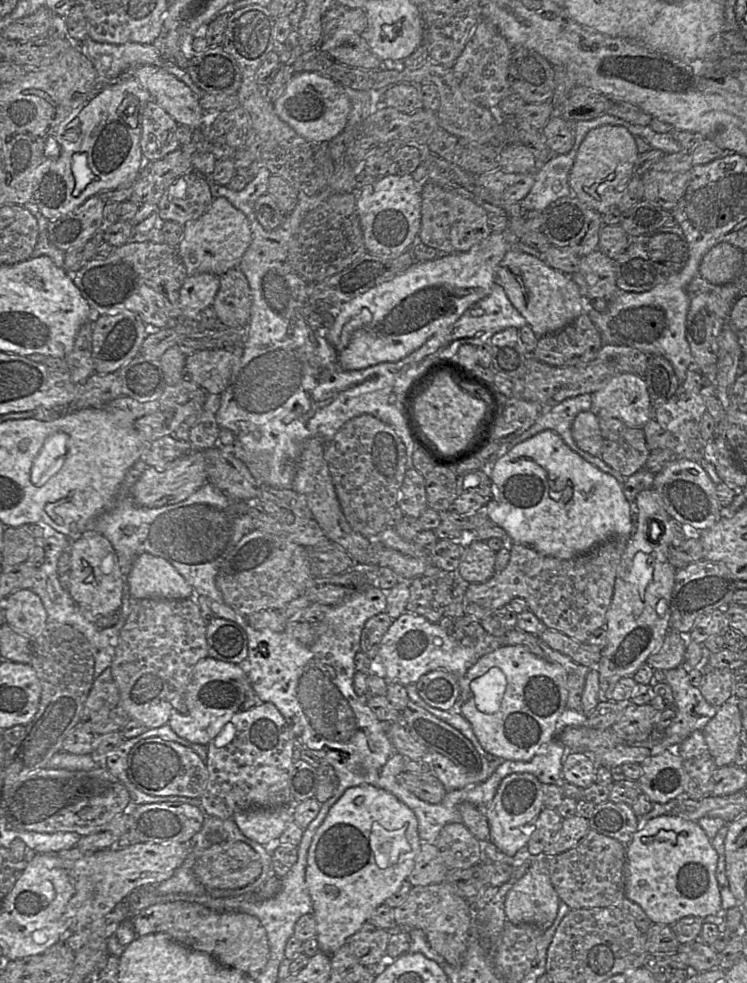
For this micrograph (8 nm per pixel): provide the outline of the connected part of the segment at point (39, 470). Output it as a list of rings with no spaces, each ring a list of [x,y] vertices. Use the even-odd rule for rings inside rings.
[[[64,432],[53,433],[46,439],[32,466],[31,482],[35,486],[43,485],[40,478],[52,465],[59,466],[60,470],[67,453],[67,441],[68,435]]]

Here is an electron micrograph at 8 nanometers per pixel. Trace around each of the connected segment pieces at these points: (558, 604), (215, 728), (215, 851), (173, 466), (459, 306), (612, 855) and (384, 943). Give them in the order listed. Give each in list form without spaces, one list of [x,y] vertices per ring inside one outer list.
[[[609,540],[587,553],[562,560],[542,555],[530,546],[511,543],[510,560],[504,570],[485,582],[468,585],[464,595],[464,612],[480,621],[507,606],[512,599],[522,598],[548,629],[586,643],[596,629],[605,627],[625,546],[626,540]]]
[[[207,656],[195,665],[190,683],[184,692],[185,712],[174,711],[168,725],[179,737],[207,746],[235,714],[248,711],[257,703],[259,701],[245,665],[224,662]]]
[[[220,842],[205,849],[194,864],[194,874],[203,885],[216,889],[238,889],[254,882],[262,873],[258,853],[244,842]]]
[[[203,451],[178,458],[163,467],[147,467],[132,487],[132,496],[139,506],[159,508],[186,500],[207,482]]]
[[[508,231],[490,233],[488,237],[464,253],[445,254],[442,258],[419,261],[392,280],[343,303],[332,327],[321,330],[333,344],[340,366],[344,370],[359,370],[382,362],[396,362],[440,331],[455,323],[472,305],[491,293],[496,269],[507,251],[519,242]]]
[[[589,830],[573,848],[545,858],[551,884],[561,902],[571,910],[621,907],[624,895],[626,845]]]
[[[366,921],[345,943],[357,961],[368,966],[379,963],[386,954],[389,938],[387,930]]]

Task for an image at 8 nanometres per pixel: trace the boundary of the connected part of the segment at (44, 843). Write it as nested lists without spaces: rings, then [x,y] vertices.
[[[14,830],[16,838],[41,854],[57,853],[76,847],[81,835],[74,832],[38,833],[34,831]]]

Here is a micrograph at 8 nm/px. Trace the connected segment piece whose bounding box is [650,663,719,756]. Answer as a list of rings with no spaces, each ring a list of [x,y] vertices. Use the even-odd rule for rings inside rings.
[[[683,663],[677,668],[664,671],[666,682],[670,685],[674,696],[674,709],[676,716],[671,725],[659,737],[650,743],[651,756],[663,751],[673,751],[695,730],[703,731],[708,722],[716,715],[719,708],[709,704],[703,697],[699,688],[689,682],[689,668]]]

